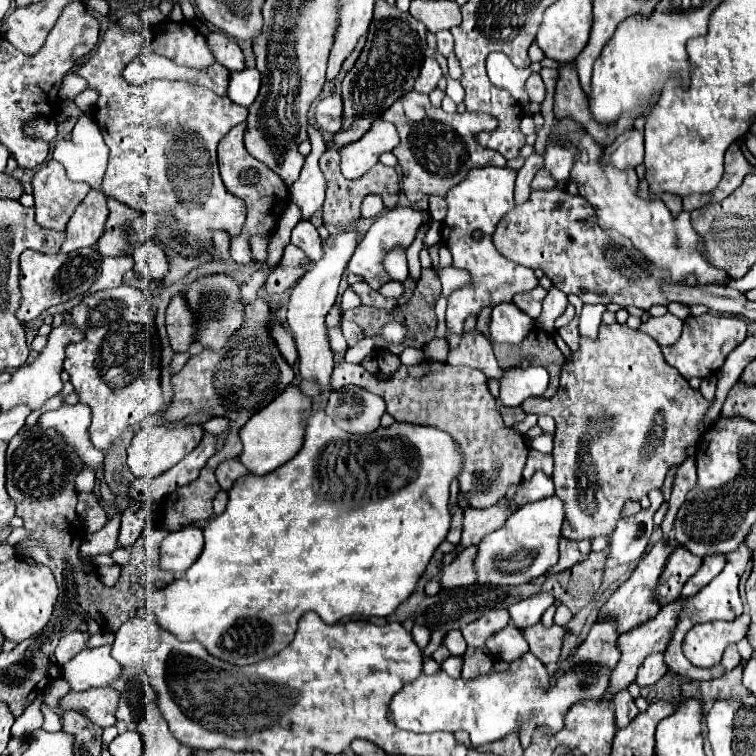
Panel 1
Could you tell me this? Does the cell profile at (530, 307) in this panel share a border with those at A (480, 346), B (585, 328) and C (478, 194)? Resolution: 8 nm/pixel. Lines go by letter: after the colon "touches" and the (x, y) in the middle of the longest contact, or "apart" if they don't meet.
A: apart
B: apart
C: touches (523, 292)

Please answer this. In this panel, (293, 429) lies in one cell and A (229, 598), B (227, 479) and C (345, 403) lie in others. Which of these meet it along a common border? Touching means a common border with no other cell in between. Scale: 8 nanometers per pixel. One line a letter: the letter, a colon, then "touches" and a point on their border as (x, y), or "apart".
A: touches (294, 455)
B: touches (244, 465)
C: apart

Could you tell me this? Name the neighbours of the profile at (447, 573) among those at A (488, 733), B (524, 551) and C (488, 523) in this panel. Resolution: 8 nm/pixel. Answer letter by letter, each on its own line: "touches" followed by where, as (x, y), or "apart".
A: apart
B: touches (473, 564)
C: touches (467, 546)

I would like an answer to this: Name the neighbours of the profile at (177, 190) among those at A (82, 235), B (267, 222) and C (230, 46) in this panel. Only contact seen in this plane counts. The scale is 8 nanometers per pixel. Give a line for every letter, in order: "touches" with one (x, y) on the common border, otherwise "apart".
A: touches (103, 192)
B: touches (224, 183)
C: touches (210, 49)

